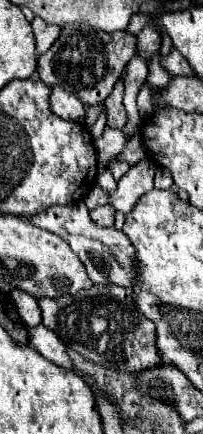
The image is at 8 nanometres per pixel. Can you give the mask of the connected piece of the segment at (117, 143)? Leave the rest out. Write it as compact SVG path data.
M107 126L103 130L101 140L95 140L95 150L97 150L97 160L99 160L99 172L105 172L109 166L109 160L113 160L123 148L125 148L125 138L121 130L113 130Z

